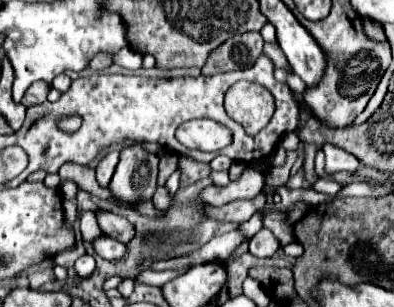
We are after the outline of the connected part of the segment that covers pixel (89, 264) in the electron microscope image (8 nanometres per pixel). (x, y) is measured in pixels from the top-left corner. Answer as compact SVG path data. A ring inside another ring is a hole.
M84 255L84 257L80 257L80 259L74 263L74 269L76 269L76 273L78 273L80 277L88 277L88 275L92 275L92 271L96 269L96 261L94 261L92 255Z

